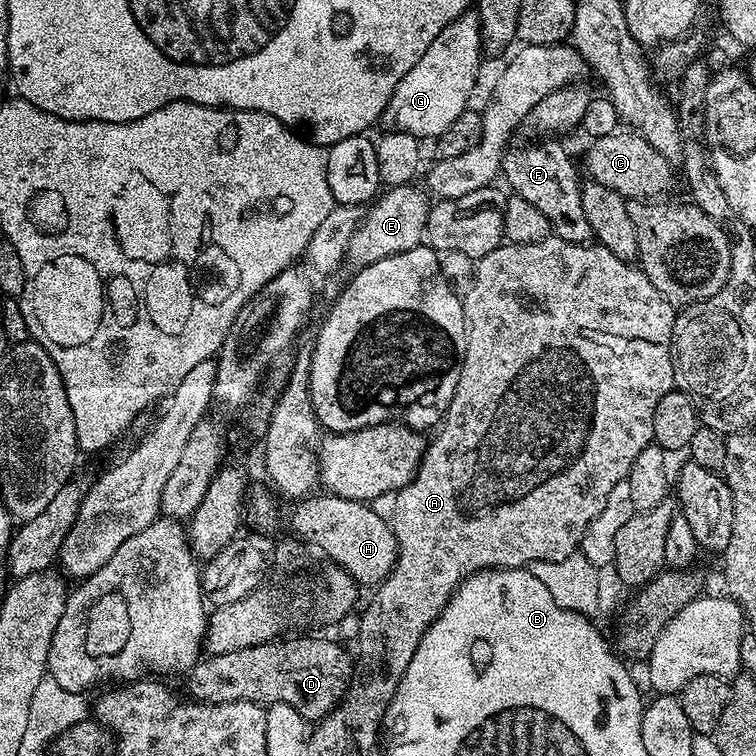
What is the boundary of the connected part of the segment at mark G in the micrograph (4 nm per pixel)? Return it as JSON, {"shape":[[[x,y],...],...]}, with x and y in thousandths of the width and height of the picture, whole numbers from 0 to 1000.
{"shape":[[[620,13],[612,16],[595,34],[590,34],[590,40],[585,40],[585,45],[579,45],[574,50],[574,56],[569,56],[563,61],[563,66],[556,70],[552,79],[546,79],[545,90],[530,101],[534,107],[534,116],[529,116],[529,127],[512,128],[513,139],[505,143],[505,164],[508,159],[509,171],[526,175],[541,175],[552,183],[562,183],[561,180],[571,180],[581,183],[595,167],[595,161],[601,161],[601,156],[606,156],[620,142],[619,126],[630,116],[630,101],[624,97],[624,90],[630,90],[635,85],[635,74],[638,75],[638,65],[635,61],[635,24],[628,15]]]}

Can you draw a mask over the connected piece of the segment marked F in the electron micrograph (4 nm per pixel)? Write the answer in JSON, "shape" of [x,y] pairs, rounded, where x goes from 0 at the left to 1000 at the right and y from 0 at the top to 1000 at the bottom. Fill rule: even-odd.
{"shape":[[[725,183],[718,188],[704,189],[709,190],[690,197],[689,201],[677,202],[677,198],[668,201],[664,221],[665,237],[669,235],[677,242],[676,253],[681,258],[696,262],[696,267],[701,267],[701,272],[712,272],[712,278],[717,278],[717,283],[722,283],[734,311],[743,313],[746,317],[782,319],[786,311],[780,299],[780,288],[775,288],[775,278],[770,275],[770,237],[767,238],[769,229],[765,222],[765,229],[762,229],[762,222],[757,218],[750,198],[741,192],[742,187],[739,184]]]}

